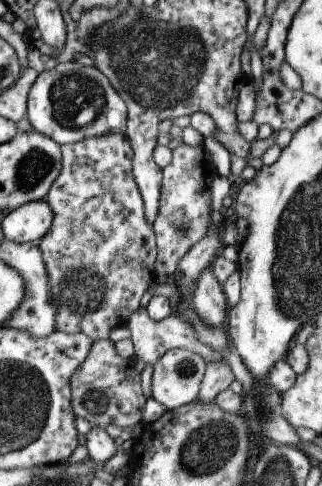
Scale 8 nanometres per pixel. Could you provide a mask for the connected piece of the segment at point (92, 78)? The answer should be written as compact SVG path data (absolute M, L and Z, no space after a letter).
M61 62L57 67L43 71L28 94L29 120L38 133L49 137L59 146L75 144L88 138L100 137L107 133L124 134L127 116L126 104L115 92L109 79L96 67L85 67L78 62Z

